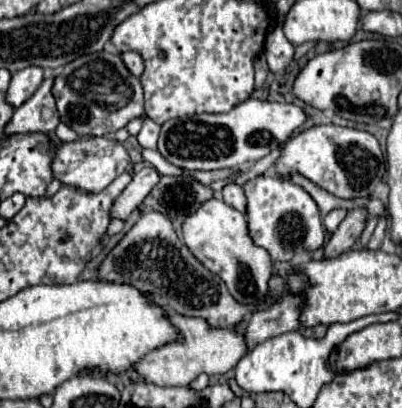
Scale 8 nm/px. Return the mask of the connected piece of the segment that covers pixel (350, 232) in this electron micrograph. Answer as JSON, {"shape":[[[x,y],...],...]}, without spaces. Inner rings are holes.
{"shape":[[[351,209],[347,213],[347,217],[341,221],[341,225],[333,231],[331,239],[323,245],[323,257],[333,259],[333,257],[339,257],[341,253],[349,251],[353,247],[353,243],[357,241],[357,237],[361,235],[361,231],[365,227],[365,219],[367,219],[365,209]]]}

